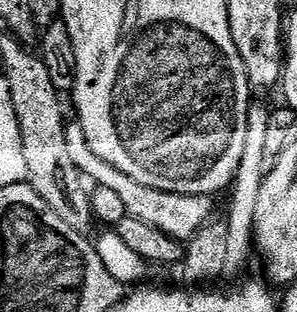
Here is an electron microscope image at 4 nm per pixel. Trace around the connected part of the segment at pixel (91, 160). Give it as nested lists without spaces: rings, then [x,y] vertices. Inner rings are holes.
[[[67,123],[66,133],[68,134],[68,150],[72,153],[72,162],[76,162],[83,177],[97,186],[108,186],[108,190],[115,191],[124,201],[127,216],[140,218],[142,222],[148,222],[150,226],[156,226],[161,232],[166,232],[172,238],[183,242],[189,242],[204,225],[211,223],[215,215],[213,214],[214,202],[216,202],[214,196],[172,194],[164,190],[154,190],[152,186],[146,186],[144,182],[136,182],[136,178],[130,178],[128,174],[124,174],[116,166],[106,162],[100,154],[96,154],[96,150],[88,144],[88,138],[81,124]]]

